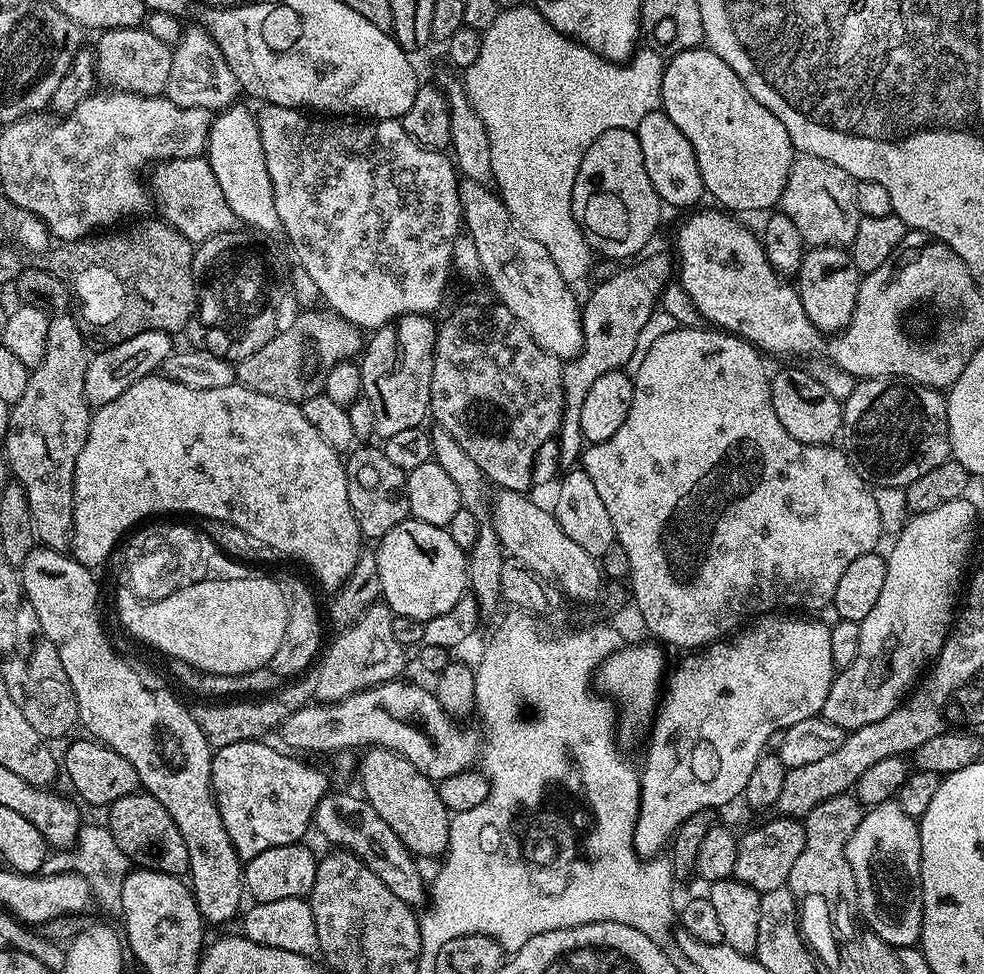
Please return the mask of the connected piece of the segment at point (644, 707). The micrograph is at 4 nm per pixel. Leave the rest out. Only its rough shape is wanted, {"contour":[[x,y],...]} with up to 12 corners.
{"contour":[[625,643],[596,669],[625,745],[647,737],[665,649]]}

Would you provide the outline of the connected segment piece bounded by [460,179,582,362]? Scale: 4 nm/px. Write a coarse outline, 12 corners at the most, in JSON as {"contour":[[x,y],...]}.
{"contour":[[485,184],[460,214],[495,299],[562,362],[582,308],[546,248]]}

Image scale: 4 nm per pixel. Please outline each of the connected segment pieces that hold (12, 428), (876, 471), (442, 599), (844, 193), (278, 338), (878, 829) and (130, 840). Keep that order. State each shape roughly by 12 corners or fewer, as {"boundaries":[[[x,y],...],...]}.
{"boundaries":[[[56,314],[2,437],[32,527],[67,549],[93,413],[89,341]],[[894,376],[853,384],[842,447],[905,489],[950,458],[948,401]],[[398,522],[375,545],[383,603],[416,620],[468,588],[447,528]],[[797,155],[779,207],[805,245],[844,248],[862,219],[856,181]],[[301,311],[248,352],[236,383],[299,404],[361,351],[335,312]],[[871,805],[846,846],[867,931],[922,930],[920,825]],[[158,798],[107,805],[108,830],[133,865],[188,876],[190,854]]]}

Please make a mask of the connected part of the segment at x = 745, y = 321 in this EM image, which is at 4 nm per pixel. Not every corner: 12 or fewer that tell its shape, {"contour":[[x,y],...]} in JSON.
{"contour":[[712,208],[676,232],[699,319],[769,357],[822,333],[759,235]]}

